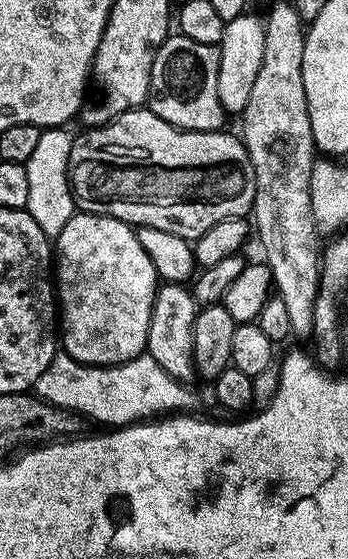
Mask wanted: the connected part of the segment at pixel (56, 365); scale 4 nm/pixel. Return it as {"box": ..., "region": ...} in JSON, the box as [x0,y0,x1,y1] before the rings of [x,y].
{"box":[36,351,198,427],"region":[[[59,351],[40,375],[36,393],[43,401],[79,413],[83,419],[99,421],[102,424],[99,426],[121,427],[163,415],[193,414],[198,397],[190,388],[189,384],[172,379],[156,359],[145,355],[121,361],[119,365],[86,365]]]}

